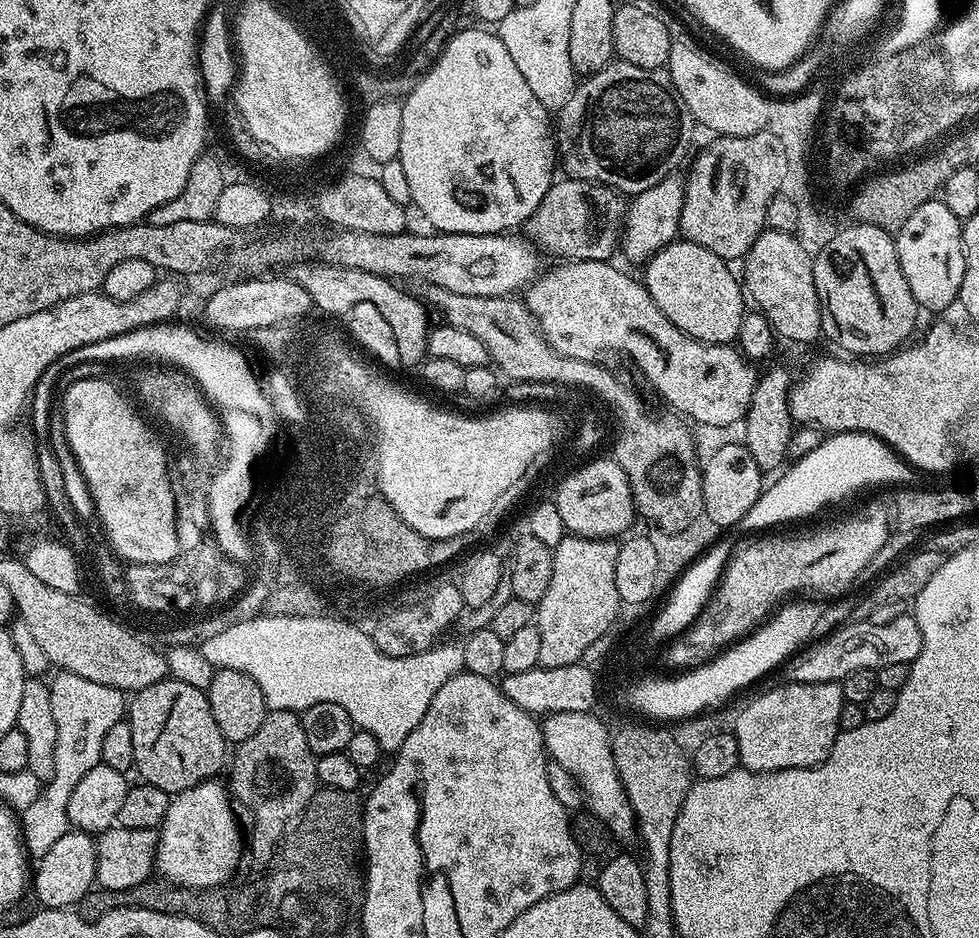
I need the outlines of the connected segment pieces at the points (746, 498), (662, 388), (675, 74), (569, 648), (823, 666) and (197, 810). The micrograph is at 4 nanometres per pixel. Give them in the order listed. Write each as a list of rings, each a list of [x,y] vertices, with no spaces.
[[[743,442],[724,444],[712,452],[709,460],[702,464],[702,498],[704,516],[712,519],[720,528],[736,528],[740,520],[759,500],[766,487],[765,473],[751,457],[750,450]]]
[[[573,260],[571,262],[564,262],[560,264],[561,268],[556,268],[553,272],[545,271],[534,283],[528,285],[522,299],[530,310],[530,314],[536,319],[536,324],[541,332],[543,332],[544,337],[547,338],[548,345],[566,358],[578,358],[579,360],[600,362],[605,359],[603,356],[625,356],[644,375],[645,382],[672,407],[669,409],[675,410],[681,417],[691,421],[693,425],[705,424],[708,428],[728,428],[731,424],[736,423],[736,425],[739,425],[745,419],[748,407],[751,404],[751,395],[754,394],[758,379],[757,370],[752,369],[755,367],[745,360],[743,355],[732,344],[707,344],[701,340],[690,338],[682,330],[678,330],[678,326],[674,326],[674,322],[670,322],[670,318],[666,318],[666,314],[662,314],[662,310],[658,310],[654,298],[650,298],[644,283],[637,279],[637,277],[635,280],[634,277],[627,276],[622,269],[615,268],[614,265],[615,263],[607,260]]]
[[[672,28],[670,58],[666,65],[668,77],[674,82],[686,110],[701,129],[709,128],[721,136],[753,136],[772,123],[772,103],[755,83],[743,80],[724,60],[700,48],[700,44],[684,28]]]
[[[565,534],[562,542],[552,549],[554,558],[554,575],[550,578],[550,587],[542,594],[539,604],[534,608],[534,623],[542,642],[538,645],[540,667],[570,666],[583,661],[586,650],[598,642],[598,638],[609,635],[613,630],[612,623],[622,611],[618,586],[614,586],[614,565],[618,562],[620,544],[615,539],[591,540]]]
[[[905,614],[894,618],[894,622],[869,624],[848,622],[827,633],[823,638],[807,645],[783,665],[785,681],[801,684],[802,682],[841,681],[846,674],[863,668],[879,669],[895,663],[911,665],[922,650],[922,630],[918,630],[915,615]]]
[[[216,778],[203,780],[198,786],[175,793],[168,801],[166,818],[158,829],[160,841],[156,851],[155,871],[169,884],[180,884],[183,888],[216,888],[219,884],[229,883],[235,877],[232,875],[240,864],[240,855],[246,852],[242,824],[236,821],[235,811],[237,809],[227,787]]]

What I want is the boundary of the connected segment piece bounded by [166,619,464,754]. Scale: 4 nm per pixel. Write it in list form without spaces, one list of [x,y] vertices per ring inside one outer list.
[[[341,619],[334,625],[332,620],[263,620],[258,624],[261,634],[251,634],[251,621],[238,622],[222,634],[214,634],[214,638],[206,638],[204,644],[196,646],[169,647],[166,652],[168,671],[175,679],[186,682],[186,686],[203,688],[210,686],[214,669],[229,668],[242,670],[258,682],[258,690],[262,690],[262,698],[271,710],[286,710],[302,714],[310,706],[318,702],[334,702],[350,714],[353,725],[361,732],[374,734],[380,743],[380,751],[394,754],[410,738],[410,730],[422,722],[422,714],[430,710],[430,702],[434,702],[434,694],[445,682],[450,682],[458,673],[464,671],[462,662],[463,643],[437,643],[426,652],[419,652],[407,658],[394,658],[382,654],[367,631],[348,624]]]

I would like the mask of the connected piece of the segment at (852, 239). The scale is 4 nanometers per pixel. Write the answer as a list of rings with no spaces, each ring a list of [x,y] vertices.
[[[852,222],[849,228],[841,227],[830,238],[826,248],[815,255],[812,269],[814,290],[818,290],[822,314],[823,335],[829,336],[841,348],[841,353],[852,358],[883,358],[897,351],[915,330],[918,305],[914,294],[910,294],[910,286],[906,286],[906,274],[902,274],[902,266],[898,262],[893,233],[878,226]]]

